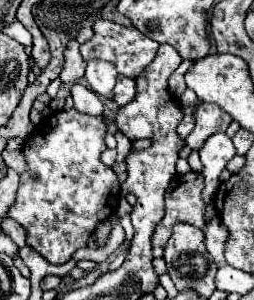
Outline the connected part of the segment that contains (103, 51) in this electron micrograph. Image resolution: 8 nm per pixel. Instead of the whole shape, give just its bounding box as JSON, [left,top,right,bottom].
[81,21,157,77]

